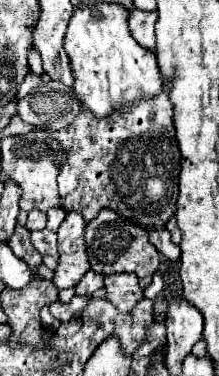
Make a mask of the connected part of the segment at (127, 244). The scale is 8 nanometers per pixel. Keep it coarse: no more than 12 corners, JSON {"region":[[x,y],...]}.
{"region":[[103,209],[85,231],[91,269],[149,287],[159,251],[137,223]]}

